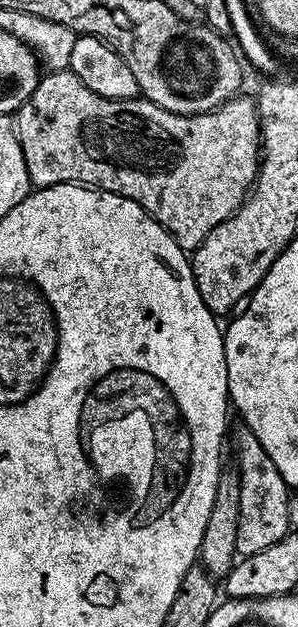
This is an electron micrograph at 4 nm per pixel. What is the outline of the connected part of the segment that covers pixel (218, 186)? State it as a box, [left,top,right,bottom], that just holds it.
[16,69,260,251]

